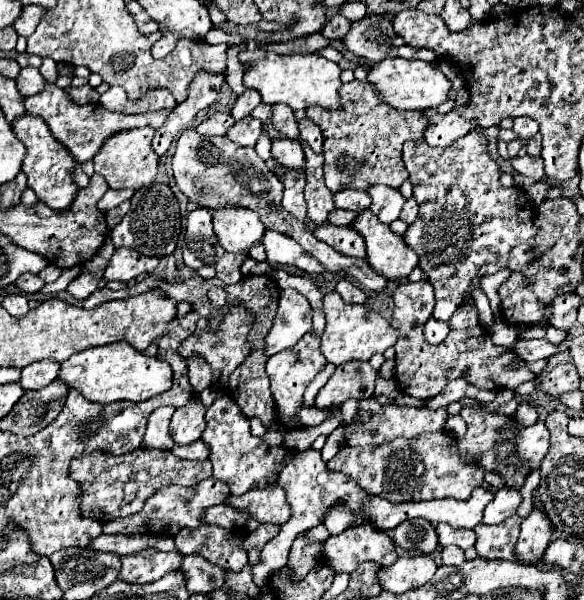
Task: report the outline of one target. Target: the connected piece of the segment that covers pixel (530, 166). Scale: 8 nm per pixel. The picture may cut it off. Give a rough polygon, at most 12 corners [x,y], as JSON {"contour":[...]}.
{"contour":[[515,157],[513,167],[527,177],[543,177],[541,157]]}

